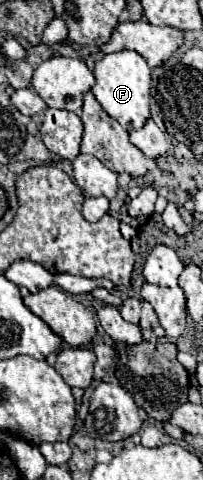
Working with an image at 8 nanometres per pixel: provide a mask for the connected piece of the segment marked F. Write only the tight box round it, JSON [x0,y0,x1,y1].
[92,50,150,132]

